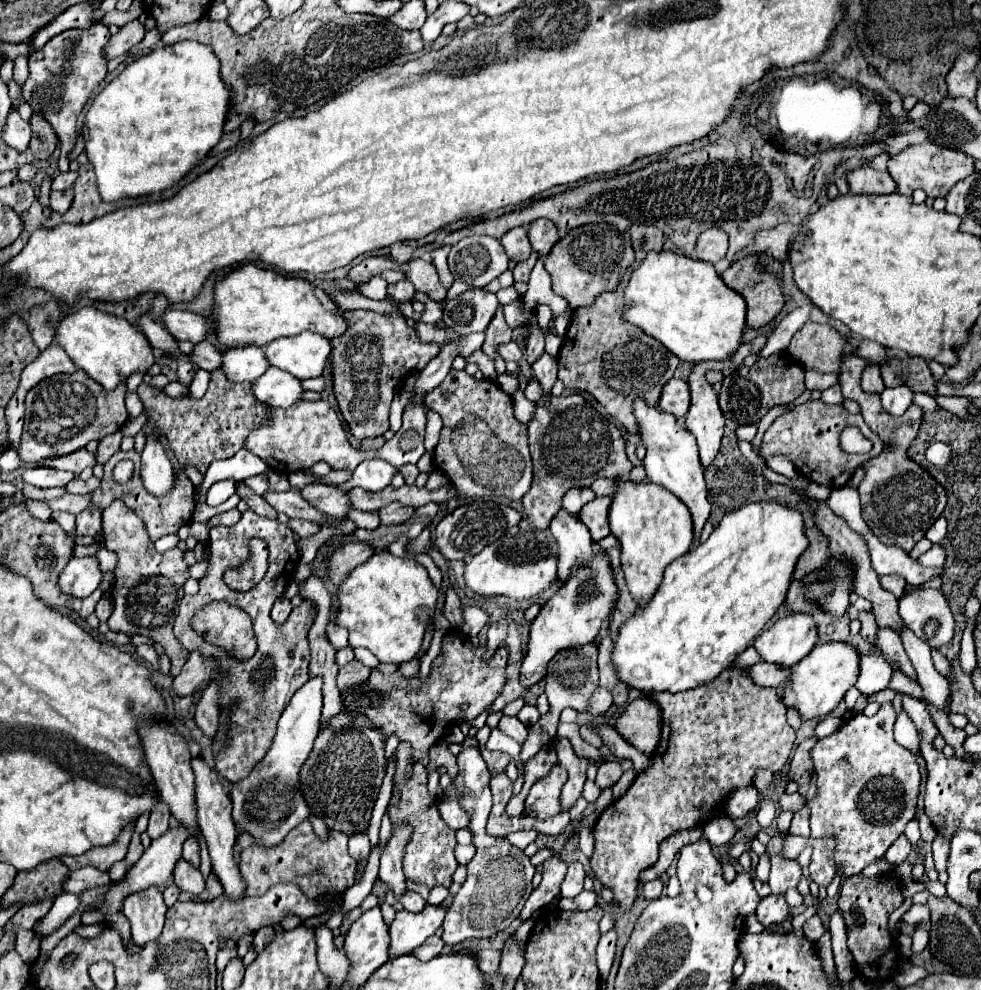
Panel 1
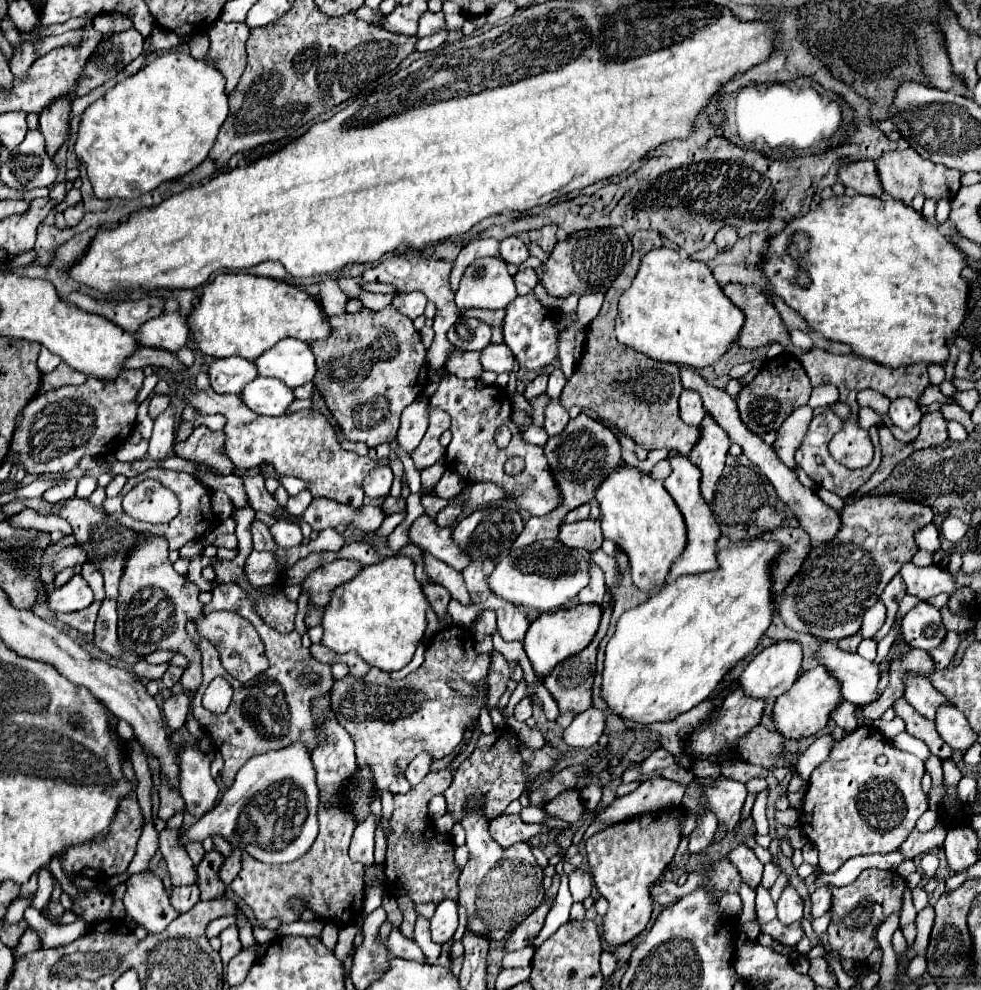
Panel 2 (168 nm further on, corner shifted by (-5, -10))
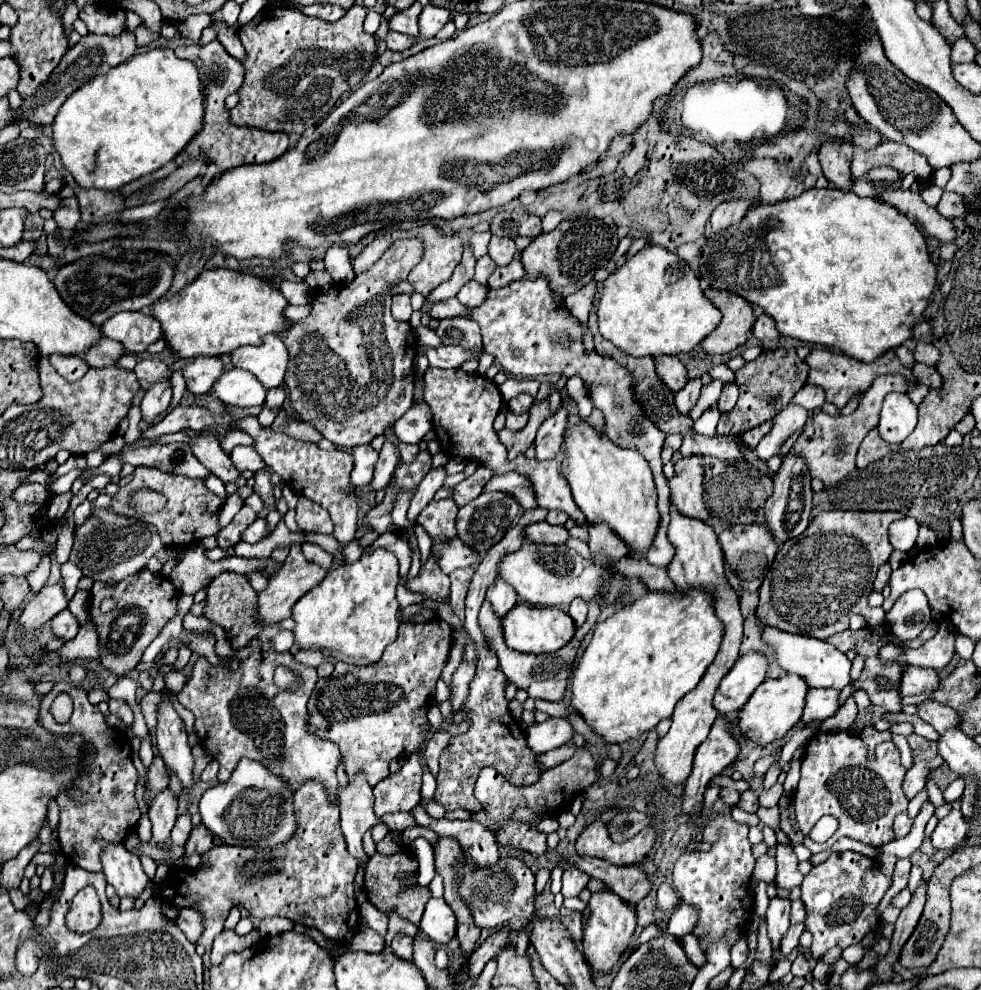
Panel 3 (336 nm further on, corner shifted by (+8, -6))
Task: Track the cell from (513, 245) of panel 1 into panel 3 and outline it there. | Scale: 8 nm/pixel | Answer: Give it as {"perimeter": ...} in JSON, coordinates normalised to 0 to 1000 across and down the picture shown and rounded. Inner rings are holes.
{"perimeter":[[[502,238],[499,248],[497,248],[497,257],[502,259],[502,263],[504,263],[508,269],[520,267],[522,261],[524,261],[524,255],[526,255],[526,248],[524,248],[524,242],[522,242],[522,240]]]}

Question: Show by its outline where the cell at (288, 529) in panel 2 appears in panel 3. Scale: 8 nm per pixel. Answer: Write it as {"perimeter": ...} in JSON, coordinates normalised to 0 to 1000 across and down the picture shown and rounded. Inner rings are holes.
{"perimeter":[[[261,523],[261,525],[251,533],[251,537],[247,539],[247,545],[259,549],[259,547],[269,545],[273,539],[275,539],[275,533],[273,533],[271,523]]]}

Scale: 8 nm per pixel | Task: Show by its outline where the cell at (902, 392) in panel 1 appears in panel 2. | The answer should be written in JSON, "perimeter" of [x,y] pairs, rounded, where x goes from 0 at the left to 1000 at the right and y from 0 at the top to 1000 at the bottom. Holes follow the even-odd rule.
{"perimeter":[[[914,402],[908,406],[906,412],[906,424],[910,430],[918,432],[918,434],[929,434],[931,430],[935,430],[941,422],[941,416],[937,412],[935,406],[931,406],[929,402]]]}

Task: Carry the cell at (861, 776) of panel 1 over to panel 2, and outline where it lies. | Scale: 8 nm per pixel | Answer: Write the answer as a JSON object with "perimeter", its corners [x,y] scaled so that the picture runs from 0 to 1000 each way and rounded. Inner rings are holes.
{"perimeter":[[[878,733],[870,741],[863,741],[859,747],[849,749],[845,766],[829,778],[819,810],[819,830],[825,832],[819,834],[819,838],[823,846],[835,857],[835,875],[839,877],[839,881],[851,881],[867,865],[892,861],[904,863],[916,859],[918,851],[923,851],[923,846],[933,836],[935,826],[945,818],[945,804],[939,796],[941,782],[941,768],[912,756],[890,733]],[[894,764],[904,764],[904,772],[894,774]]]}

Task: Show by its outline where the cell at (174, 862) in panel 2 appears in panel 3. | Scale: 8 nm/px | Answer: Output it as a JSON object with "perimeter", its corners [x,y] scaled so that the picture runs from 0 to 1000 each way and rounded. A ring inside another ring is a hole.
{"perimeter":[[[167,798],[167,802],[163,802],[163,806],[155,810],[151,818],[151,826],[155,830],[155,851],[159,851],[161,855],[173,851],[173,840],[181,826],[179,806],[173,798]]]}

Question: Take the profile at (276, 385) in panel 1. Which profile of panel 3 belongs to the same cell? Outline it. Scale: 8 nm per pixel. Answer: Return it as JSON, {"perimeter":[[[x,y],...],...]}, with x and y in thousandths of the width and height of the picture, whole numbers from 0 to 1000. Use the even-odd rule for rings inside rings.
{"perimeter":[[[245,372],[230,374],[224,380],[224,386],[220,386],[218,396],[232,410],[257,412],[267,410],[271,406],[271,392],[265,390],[265,386],[261,386],[261,380]]]}

